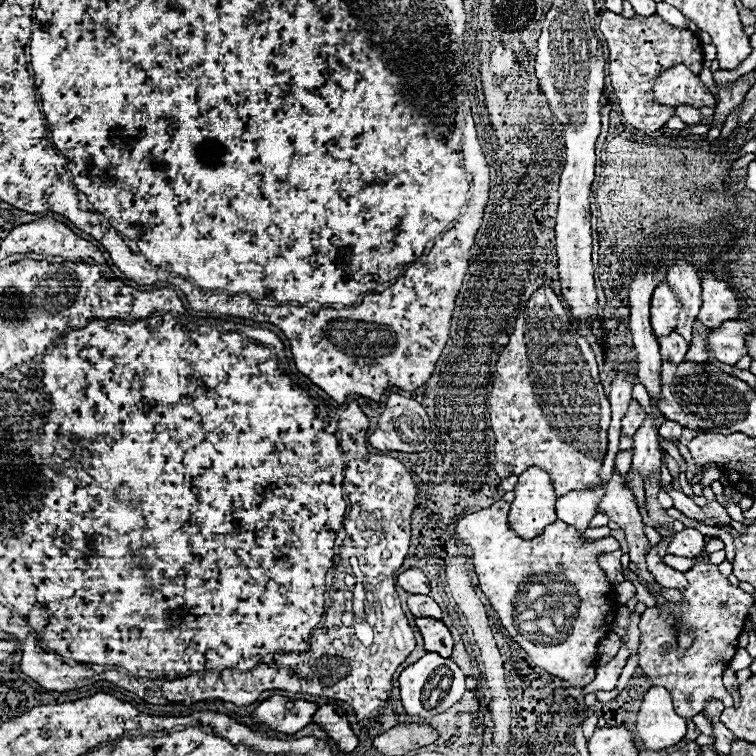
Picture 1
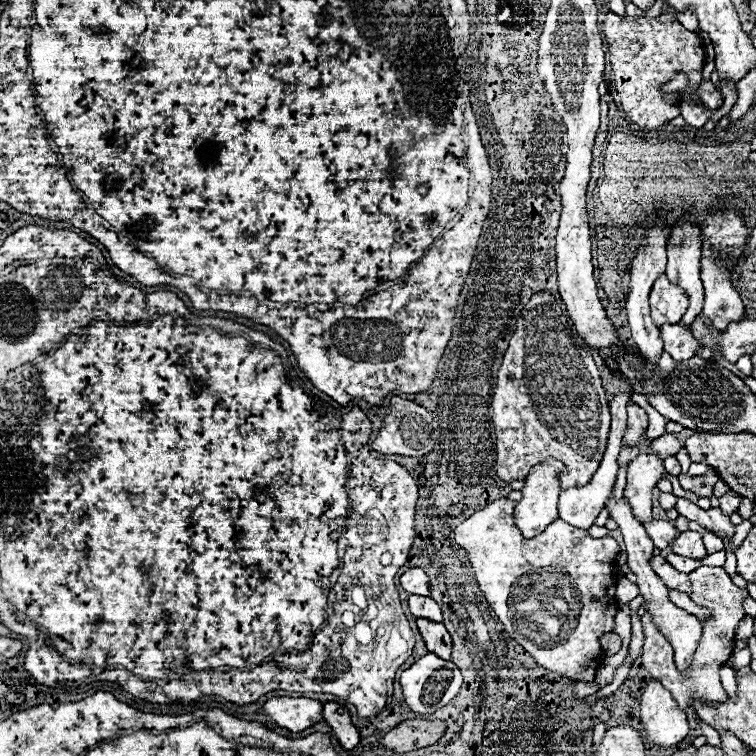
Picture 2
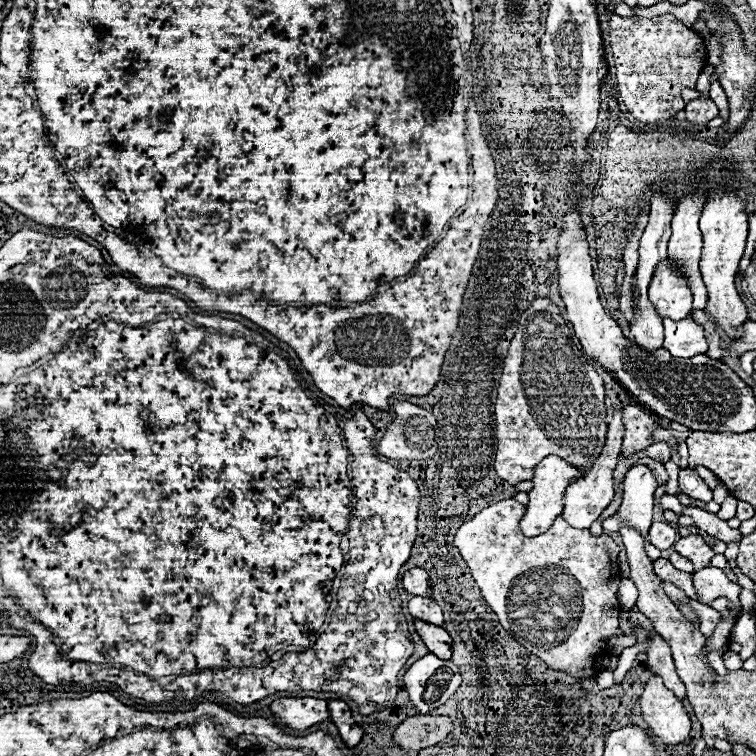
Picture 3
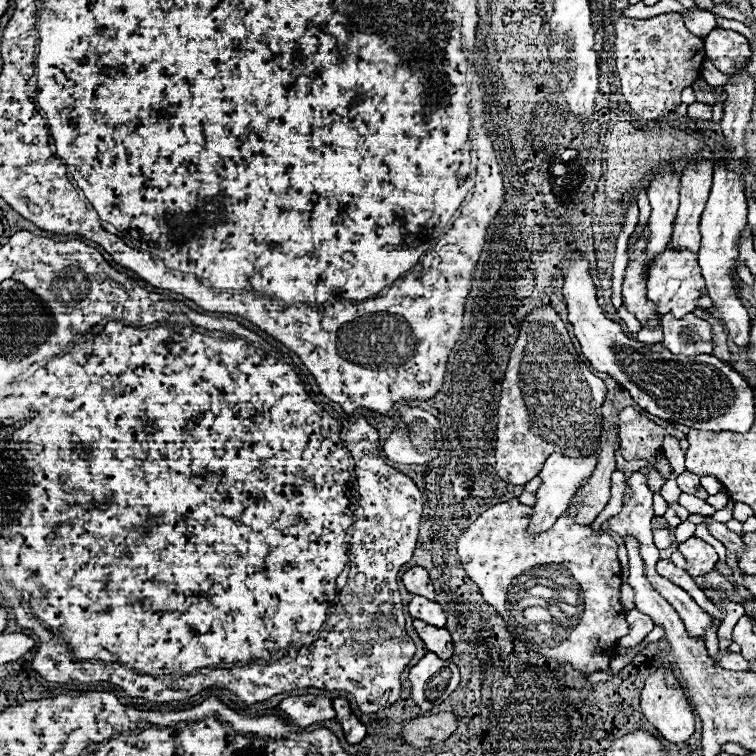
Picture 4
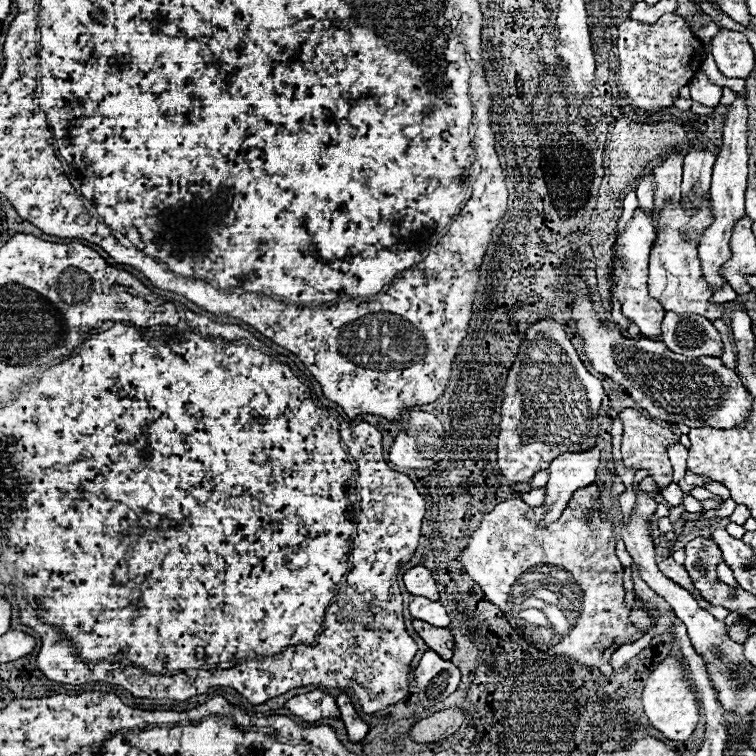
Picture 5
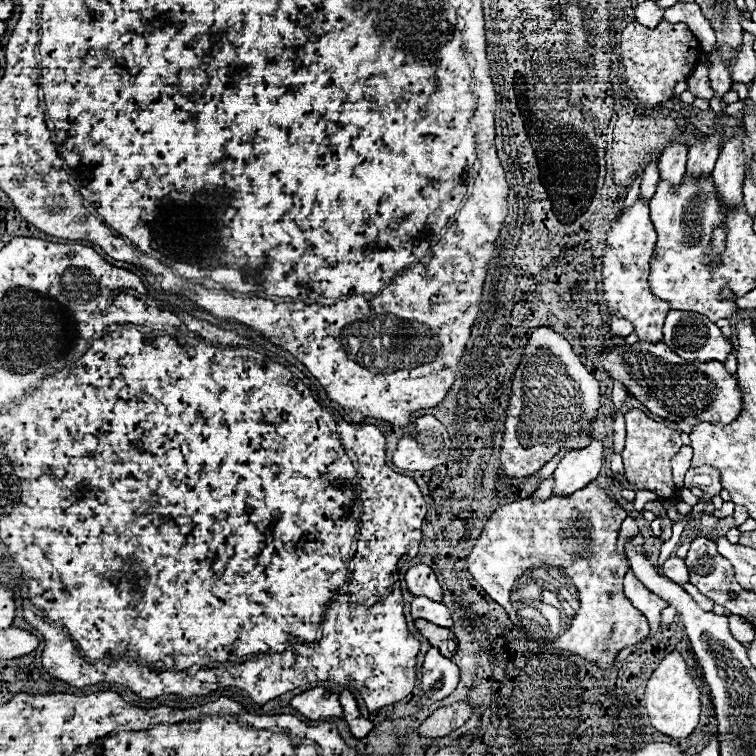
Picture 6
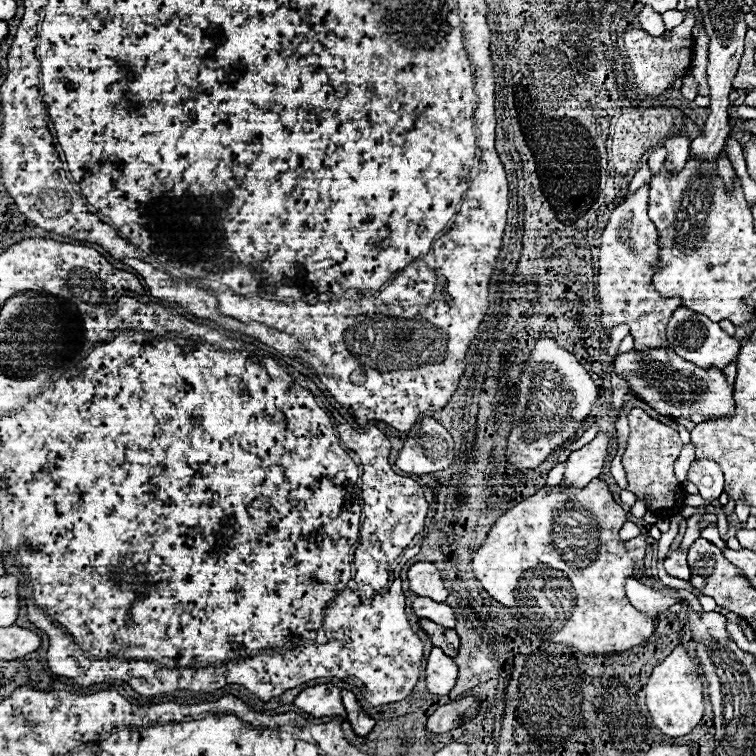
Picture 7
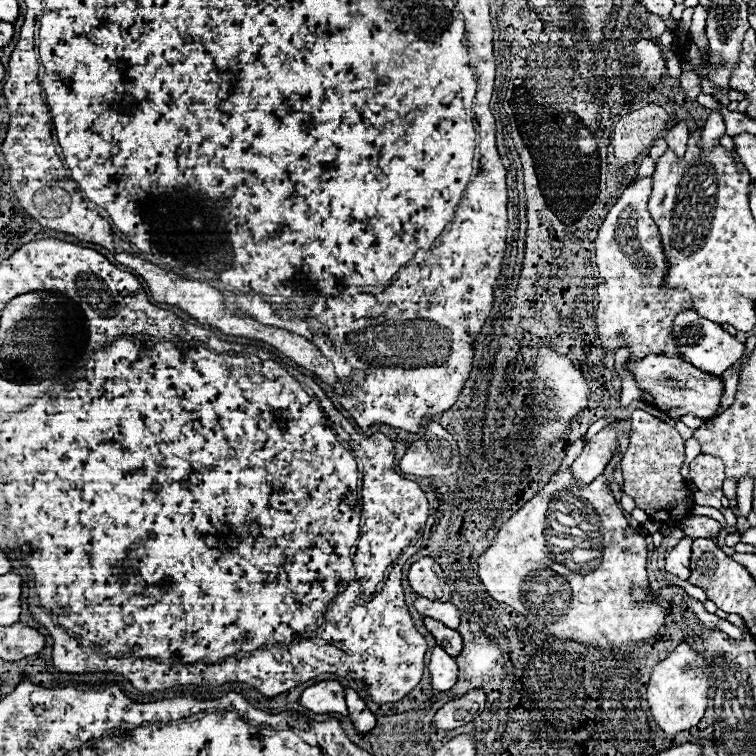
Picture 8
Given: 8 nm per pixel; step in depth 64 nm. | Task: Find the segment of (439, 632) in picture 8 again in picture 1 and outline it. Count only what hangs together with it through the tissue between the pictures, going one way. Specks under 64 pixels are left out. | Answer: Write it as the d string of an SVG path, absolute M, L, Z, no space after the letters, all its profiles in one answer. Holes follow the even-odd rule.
M416 618L416 626L420 628L420 632L424 636L424 644L426 644L428 652L436 652L444 658L450 658L450 654L452 654L452 636L440 620Z

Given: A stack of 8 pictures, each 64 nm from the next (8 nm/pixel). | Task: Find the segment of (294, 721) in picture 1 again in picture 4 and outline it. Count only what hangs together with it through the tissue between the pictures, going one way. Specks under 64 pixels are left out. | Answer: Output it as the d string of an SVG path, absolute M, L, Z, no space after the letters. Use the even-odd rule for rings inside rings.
M306 694L306 696L290 696L280 704L280 710L288 714L288 718L298 726L310 726L320 720L328 720L336 716L332 700L318 694Z

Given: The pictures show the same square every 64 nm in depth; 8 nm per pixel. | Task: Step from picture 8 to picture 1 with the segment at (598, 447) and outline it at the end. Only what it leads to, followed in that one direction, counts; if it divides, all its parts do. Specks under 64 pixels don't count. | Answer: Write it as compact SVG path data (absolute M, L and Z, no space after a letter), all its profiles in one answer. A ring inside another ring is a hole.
M538 466L528 468L514 488L516 498L510 506L508 522L516 534L524 540L540 536L540 532L557 520L555 504L556 492L552 478Z

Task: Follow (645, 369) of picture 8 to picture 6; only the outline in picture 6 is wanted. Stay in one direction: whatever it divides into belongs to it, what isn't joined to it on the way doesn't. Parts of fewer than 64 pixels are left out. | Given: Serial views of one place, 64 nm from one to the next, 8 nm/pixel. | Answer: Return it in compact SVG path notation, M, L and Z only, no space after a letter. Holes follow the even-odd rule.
M636 342L632 346L616 346L600 356L600 368L604 368L614 380L622 382L628 392L652 414L670 422L684 420L692 426L700 422L730 424L728 420L736 420L742 410L736 378L726 372L724 364L688 364L688 360L676 356L664 342Z

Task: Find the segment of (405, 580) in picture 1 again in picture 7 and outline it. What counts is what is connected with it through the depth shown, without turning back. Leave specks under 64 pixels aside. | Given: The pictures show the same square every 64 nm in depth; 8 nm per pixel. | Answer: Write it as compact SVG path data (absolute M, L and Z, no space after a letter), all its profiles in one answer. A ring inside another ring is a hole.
M416 562L408 570L410 590L418 596L428 596L432 600L446 600L448 590L442 584L440 572L432 562Z

